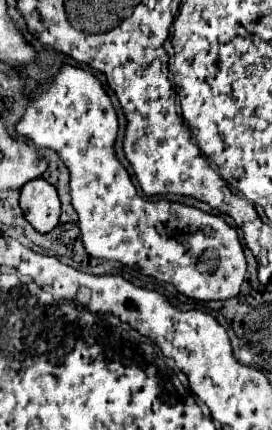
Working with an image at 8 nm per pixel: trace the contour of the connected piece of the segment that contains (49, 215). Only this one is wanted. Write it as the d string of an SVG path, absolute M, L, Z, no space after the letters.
M42 178L26 182L20 190L20 208L24 218L38 232L50 232L60 218L60 200L56 188Z

